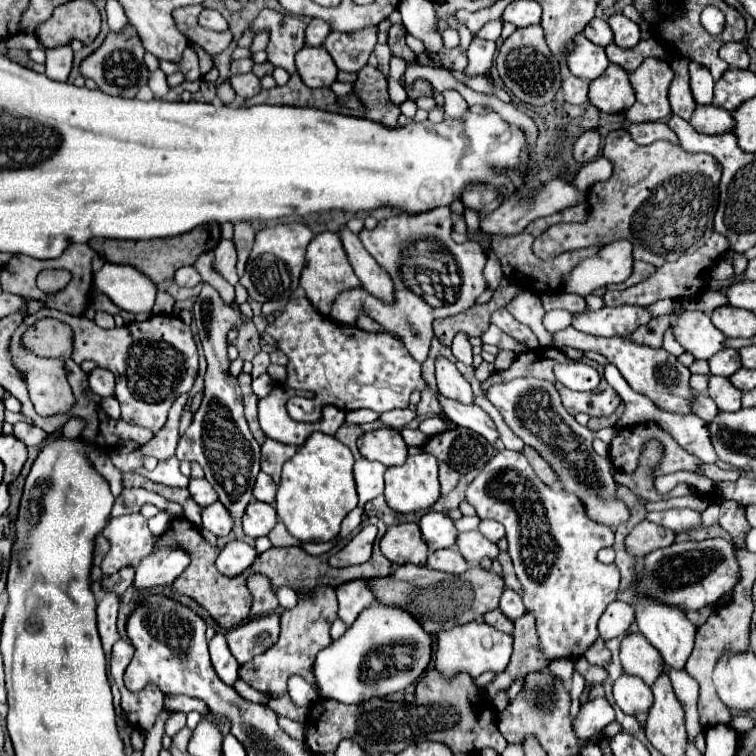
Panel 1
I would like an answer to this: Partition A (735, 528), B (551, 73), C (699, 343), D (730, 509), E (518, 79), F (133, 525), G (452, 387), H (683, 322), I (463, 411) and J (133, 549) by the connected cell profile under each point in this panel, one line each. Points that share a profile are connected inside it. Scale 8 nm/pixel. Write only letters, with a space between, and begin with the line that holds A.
A D
B E
C H
F J
G
I

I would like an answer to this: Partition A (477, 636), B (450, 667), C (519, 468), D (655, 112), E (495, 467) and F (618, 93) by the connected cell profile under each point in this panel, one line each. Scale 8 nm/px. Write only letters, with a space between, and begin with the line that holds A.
A B
C E
D
F

